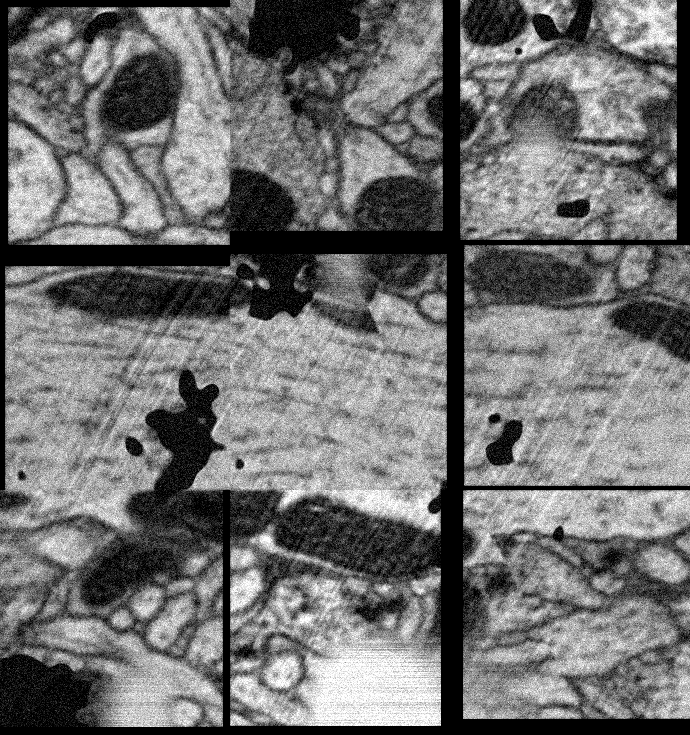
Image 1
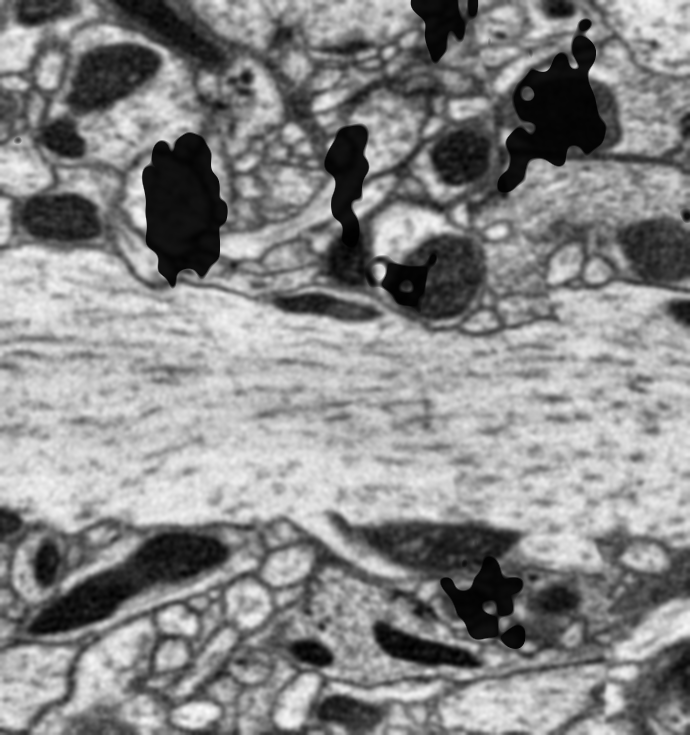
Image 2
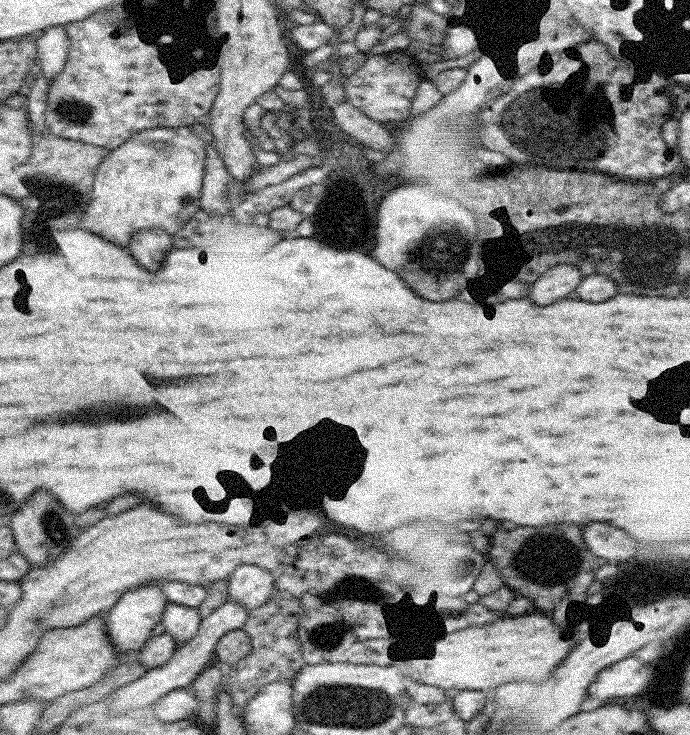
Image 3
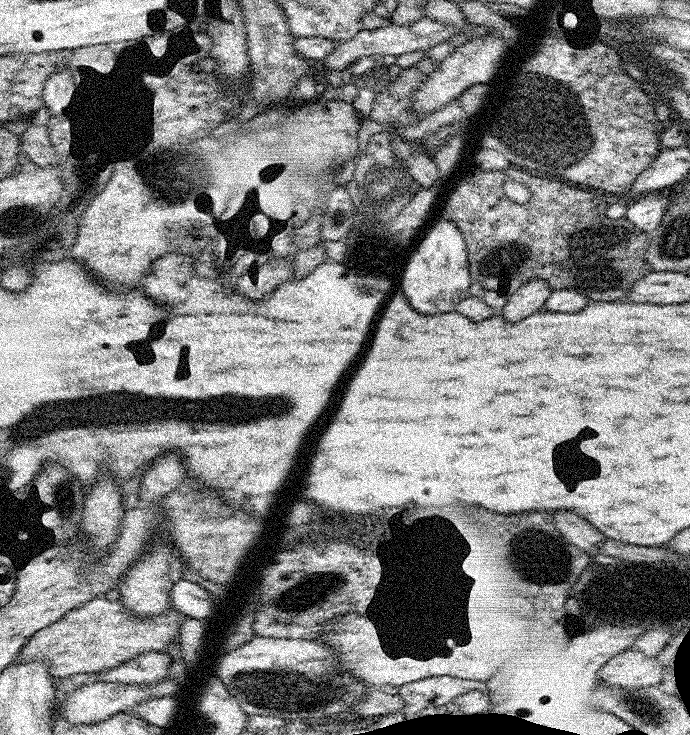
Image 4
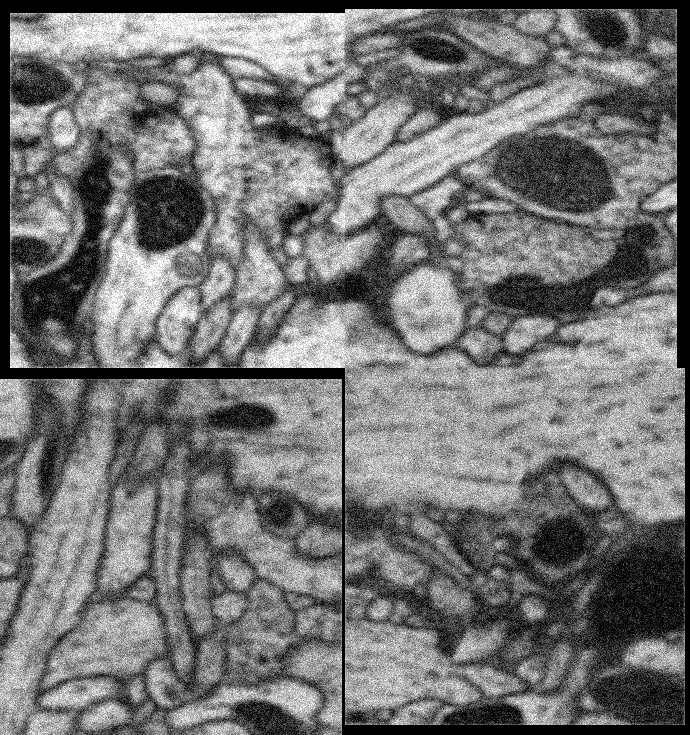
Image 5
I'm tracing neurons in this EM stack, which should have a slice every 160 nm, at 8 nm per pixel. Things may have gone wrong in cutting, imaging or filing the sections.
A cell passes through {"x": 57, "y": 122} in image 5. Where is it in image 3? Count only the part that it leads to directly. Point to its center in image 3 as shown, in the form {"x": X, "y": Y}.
{"x": 53, "y": 47}

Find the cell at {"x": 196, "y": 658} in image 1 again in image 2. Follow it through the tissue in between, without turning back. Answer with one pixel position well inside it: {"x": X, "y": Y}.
{"x": 250, "y": 603}

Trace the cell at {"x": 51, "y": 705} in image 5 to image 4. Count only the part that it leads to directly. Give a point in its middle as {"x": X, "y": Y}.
{"x": 145, "y": 670}

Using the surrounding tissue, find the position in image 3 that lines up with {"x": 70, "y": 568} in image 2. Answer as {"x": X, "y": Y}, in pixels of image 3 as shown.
{"x": 76, "y": 555}

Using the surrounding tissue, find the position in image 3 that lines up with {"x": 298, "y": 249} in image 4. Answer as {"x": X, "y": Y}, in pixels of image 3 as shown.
{"x": 267, "y": 225}

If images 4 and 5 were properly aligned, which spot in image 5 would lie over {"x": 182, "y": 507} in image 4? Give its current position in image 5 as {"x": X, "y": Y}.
{"x": 153, "y": 512}

